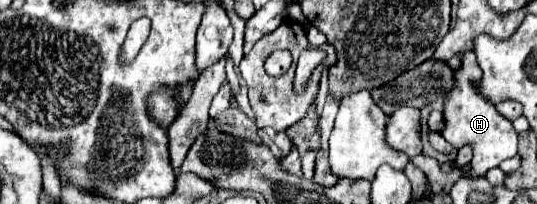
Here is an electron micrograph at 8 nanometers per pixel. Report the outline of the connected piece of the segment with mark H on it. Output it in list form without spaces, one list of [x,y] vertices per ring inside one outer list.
[[[464,49],[460,67],[454,69],[454,81],[456,85],[446,93],[444,99],[444,127],[440,135],[456,149],[462,149],[464,145],[472,145],[472,163],[470,173],[464,173],[464,177],[482,177],[490,169],[498,167],[504,159],[510,159],[516,155],[518,147],[518,133],[514,131],[512,123],[502,117],[496,107],[480,97],[480,93],[472,87],[472,81],[482,77],[482,69],[478,69],[478,63],[474,61],[472,49]]]

